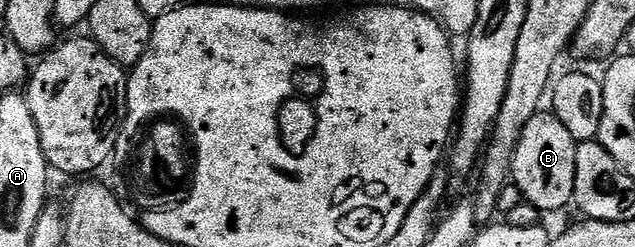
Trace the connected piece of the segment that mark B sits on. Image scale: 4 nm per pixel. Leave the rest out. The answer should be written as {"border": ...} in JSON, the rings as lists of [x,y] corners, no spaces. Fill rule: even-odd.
{"border":[[[553,114],[536,115],[532,122],[528,122],[528,126],[524,126],[524,134],[516,146],[512,180],[539,213],[554,212],[573,201],[577,149],[578,144],[572,134],[564,130],[562,123]]]}

